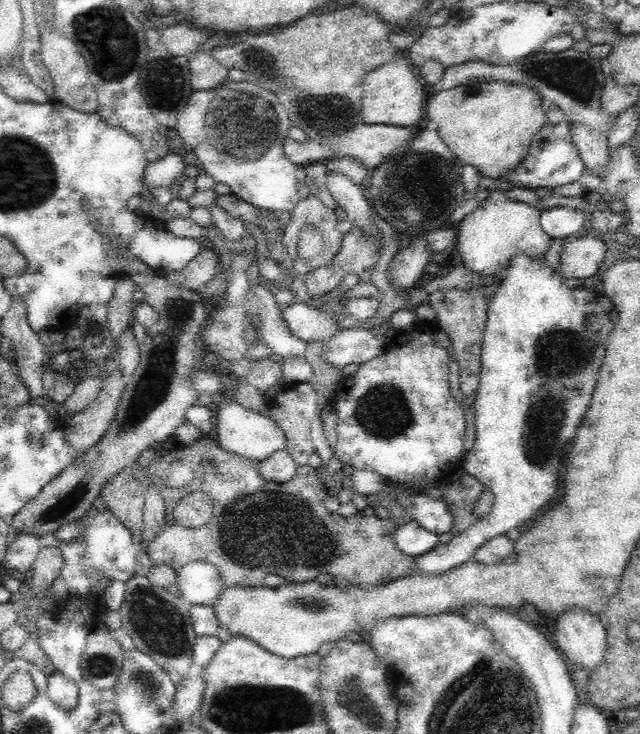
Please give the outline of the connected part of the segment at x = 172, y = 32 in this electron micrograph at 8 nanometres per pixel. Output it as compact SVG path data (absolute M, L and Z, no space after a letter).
M176 24L176 26L164 28L160 40L172 56L187 57L194 53L200 47L200 44L207 39L208 34L205 34L196 26Z

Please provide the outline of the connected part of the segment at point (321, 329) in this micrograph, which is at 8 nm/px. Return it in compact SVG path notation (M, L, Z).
M299 302L291 304L283 310L283 317L292 334L306 342L324 342L340 329L334 314L318 309L318 302L311 305Z

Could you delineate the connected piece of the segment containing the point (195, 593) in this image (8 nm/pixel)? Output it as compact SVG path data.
M194 561L182 566L175 578L182 598L193 606L212 607L225 586L218 569L206 561Z

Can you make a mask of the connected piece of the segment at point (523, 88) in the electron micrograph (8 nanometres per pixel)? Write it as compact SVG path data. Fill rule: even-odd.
M472 77L464 84L453 89L441 90L426 98L426 114L430 125L435 125L444 144L465 165L476 167L482 176L506 178L508 172L516 168L528 154L532 139L546 125L546 111L542 104L540 91L524 84L512 84L504 81L486 81Z

